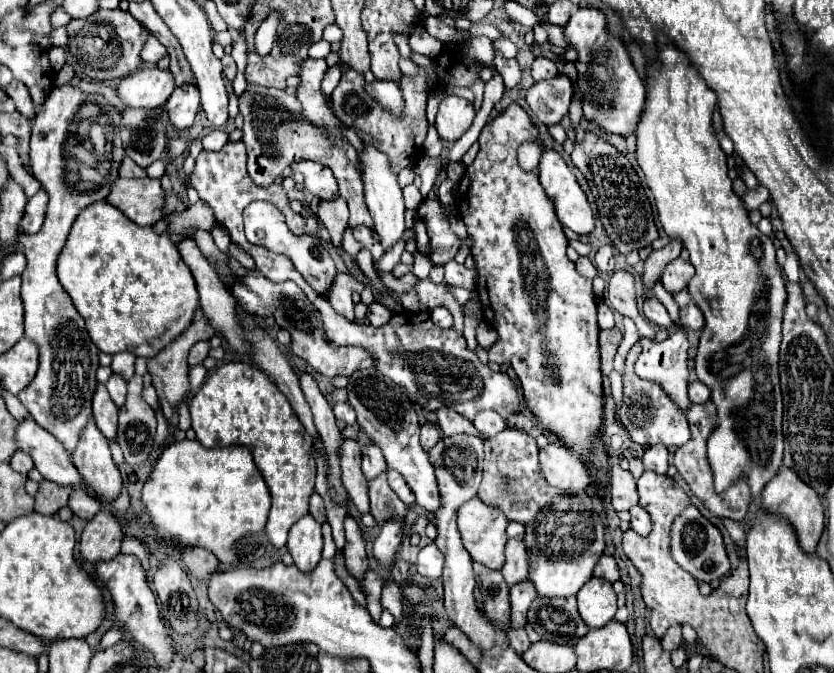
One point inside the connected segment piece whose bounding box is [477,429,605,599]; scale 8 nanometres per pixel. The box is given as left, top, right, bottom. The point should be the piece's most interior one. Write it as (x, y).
(564, 535)

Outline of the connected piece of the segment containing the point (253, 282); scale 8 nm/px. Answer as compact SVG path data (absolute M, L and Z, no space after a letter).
M247 269L243 279L237 279L237 277L231 279L231 293L237 297L237 301L243 305L243 309L249 315L253 315L255 319L265 319L269 315L275 317L275 323L291 333L293 353L303 357L317 373L327 375L327 377L335 377L335 375L349 377L353 371L373 367L373 357L365 349L361 349L361 347L343 347L341 349L327 339L327 335L323 331L323 323L319 319L319 311L315 311L315 307L307 299L307 295L303 295L303 291L299 291L299 285L295 285L291 281L271 283L267 277L261 275L261 271Z

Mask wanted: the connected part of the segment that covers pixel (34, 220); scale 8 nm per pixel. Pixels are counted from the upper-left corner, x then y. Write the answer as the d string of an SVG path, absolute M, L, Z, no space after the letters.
M41 189L27 201L27 209L23 217L25 233L37 233L41 229L41 223L45 219L45 209L47 209L47 193Z

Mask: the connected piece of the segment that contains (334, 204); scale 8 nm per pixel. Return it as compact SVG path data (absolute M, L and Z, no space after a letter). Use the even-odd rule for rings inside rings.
M337 195L333 199L319 201L317 215L319 215L321 223L325 225L325 229L329 231L333 245L341 249L341 237L343 237L343 231L347 227L347 219L349 219L347 201L341 195Z

